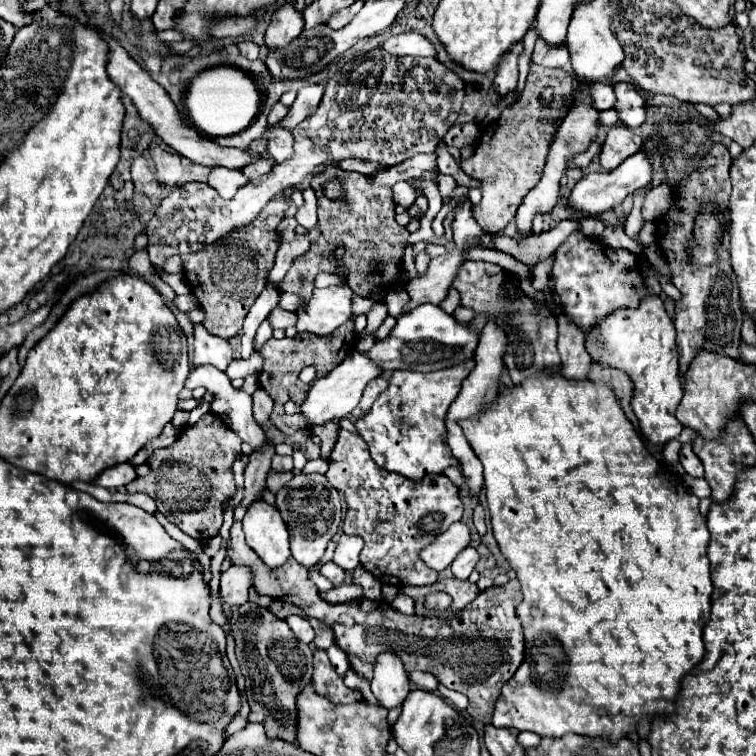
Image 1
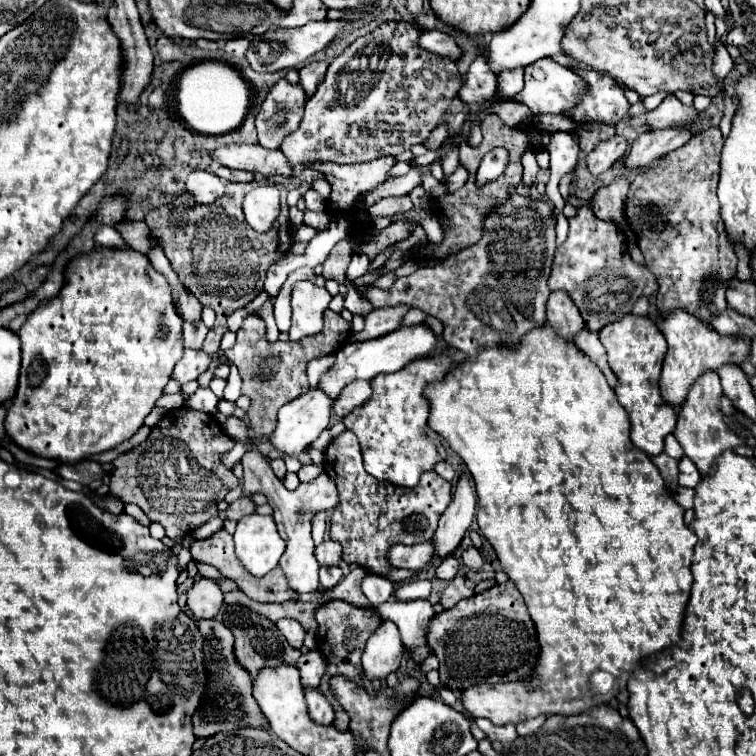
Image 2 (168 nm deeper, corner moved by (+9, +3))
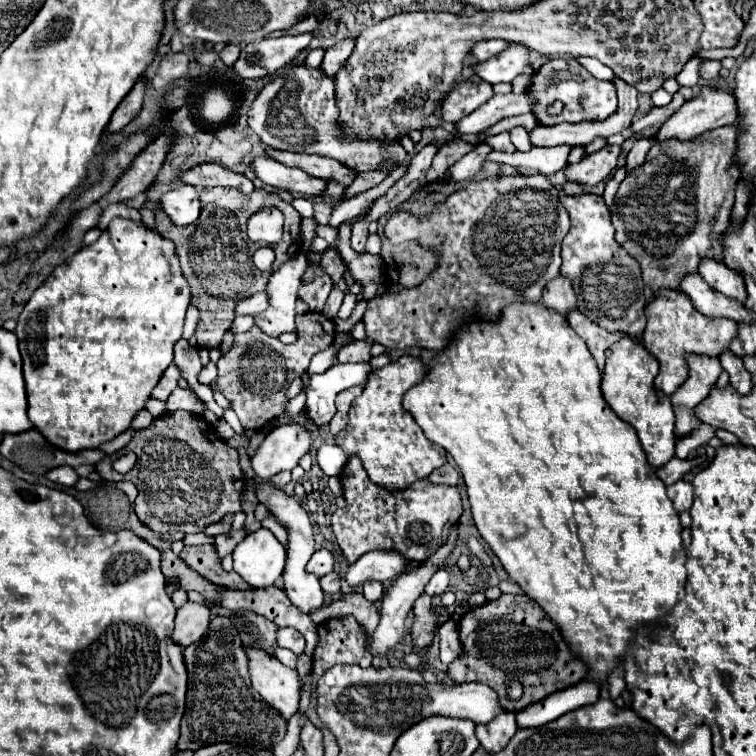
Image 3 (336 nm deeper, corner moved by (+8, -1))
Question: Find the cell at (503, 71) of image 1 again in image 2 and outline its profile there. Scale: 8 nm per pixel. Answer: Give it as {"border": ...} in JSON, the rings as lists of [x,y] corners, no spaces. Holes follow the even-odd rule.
{"border":[[[478,56],[468,70],[468,78],[462,84],[458,98],[466,104],[484,102],[494,94],[494,90],[496,90],[496,74],[488,68],[488,60],[484,56]]]}

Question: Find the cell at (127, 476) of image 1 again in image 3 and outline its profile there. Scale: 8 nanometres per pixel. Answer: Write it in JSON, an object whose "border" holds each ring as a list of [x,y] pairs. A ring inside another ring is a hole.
{"border":[[[61,466],[61,468],[53,468],[51,472],[47,472],[47,478],[51,482],[57,482],[57,484],[75,486],[77,480],[79,480],[79,474],[73,468],[69,468],[69,466]]]}

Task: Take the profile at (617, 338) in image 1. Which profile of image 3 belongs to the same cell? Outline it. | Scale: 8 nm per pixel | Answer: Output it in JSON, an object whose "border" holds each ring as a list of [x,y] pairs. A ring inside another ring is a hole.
{"border":[[[623,336],[619,342],[609,346],[605,354],[607,354],[607,364],[603,372],[601,390],[603,390],[607,404],[613,408],[617,416],[621,416],[625,422],[629,422],[637,430],[639,442],[645,450],[649,464],[655,468],[667,464],[675,454],[675,440],[677,440],[675,438],[675,414],[673,414],[669,396],[665,396],[653,384],[659,372],[657,358],[647,352],[643,342],[637,342],[629,336]]]}

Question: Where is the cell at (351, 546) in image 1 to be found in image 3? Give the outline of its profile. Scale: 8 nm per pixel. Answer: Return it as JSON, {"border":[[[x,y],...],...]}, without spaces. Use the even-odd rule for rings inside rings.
{"border":[[[325,548],[317,550],[317,552],[311,556],[307,568],[309,568],[309,572],[313,572],[313,574],[319,576],[319,578],[325,576],[325,574],[329,574],[329,572],[333,572],[333,554],[331,554],[329,550],[325,550]]]}

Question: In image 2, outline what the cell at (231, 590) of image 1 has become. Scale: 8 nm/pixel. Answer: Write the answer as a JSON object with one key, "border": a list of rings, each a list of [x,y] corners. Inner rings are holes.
{"border":[[[198,580],[194,586],[188,590],[188,608],[192,614],[192,620],[204,620],[204,618],[214,618],[220,608],[222,608],[222,590],[214,580]]]}

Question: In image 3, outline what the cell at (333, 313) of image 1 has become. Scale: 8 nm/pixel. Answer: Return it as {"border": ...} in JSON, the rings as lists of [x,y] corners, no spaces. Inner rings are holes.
{"border":[[[297,254],[289,264],[283,264],[279,270],[275,270],[269,278],[267,292],[269,292],[269,308],[255,316],[255,324],[271,334],[277,336],[281,332],[293,332],[295,330],[295,304],[299,298],[301,277],[307,268],[307,256]]]}

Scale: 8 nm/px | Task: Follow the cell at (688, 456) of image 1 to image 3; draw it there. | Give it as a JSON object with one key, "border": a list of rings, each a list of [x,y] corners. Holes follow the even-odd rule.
{"border":[[[679,480],[679,482],[675,482],[673,486],[667,488],[667,494],[673,500],[677,512],[689,510],[691,508],[691,498],[693,498],[693,484],[685,482],[685,480]]]}

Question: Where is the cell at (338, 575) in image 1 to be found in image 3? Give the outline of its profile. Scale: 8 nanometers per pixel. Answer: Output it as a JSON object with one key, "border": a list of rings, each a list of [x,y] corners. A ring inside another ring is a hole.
{"border":[[[337,572],[325,574],[321,578],[321,588],[325,594],[339,594],[341,592],[341,576]]]}

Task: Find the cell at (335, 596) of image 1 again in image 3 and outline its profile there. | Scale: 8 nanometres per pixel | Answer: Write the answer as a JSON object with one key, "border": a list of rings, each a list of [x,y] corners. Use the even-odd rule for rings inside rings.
{"border":[[[277,586],[257,588],[249,592],[225,590],[223,608],[229,610],[253,610],[257,614],[265,614],[277,626],[293,626],[301,632],[306,641],[304,653],[312,656],[318,643],[318,625],[313,623],[308,615],[297,610],[285,592]]]}

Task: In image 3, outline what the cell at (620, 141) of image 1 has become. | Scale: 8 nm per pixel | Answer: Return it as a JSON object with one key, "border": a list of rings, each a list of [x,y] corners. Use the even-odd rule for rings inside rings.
{"border":[[[605,146],[591,156],[583,156],[583,160],[577,164],[569,164],[565,168],[565,176],[571,182],[595,186],[603,182],[617,168],[619,154],[621,154],[619,146]]]}

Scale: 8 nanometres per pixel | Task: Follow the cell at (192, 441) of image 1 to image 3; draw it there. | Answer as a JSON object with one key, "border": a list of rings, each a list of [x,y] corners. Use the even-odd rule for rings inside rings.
{"border":[[[185,410],[169,412],[161,418],[155,418],[153,424],[145,430],[139,430],[133,440],[123,448],[123,452],[135,452],[137,464],[127,472],[119,474],[113,470],[113,458],[101,460],[95,470],[99,476],[107,482],[121,482],[129,480],[137,486],[139,496],[135,500],[135,514],[139,520],[149,526],[153,532],[167,534],[167,532],[205,532],[209,524],[219,522],[227,512],[239,512],[241,510],[241,492],[245,488],[245,474],[239,468],[239,454],[235,448],[227,446],[215,432],[215,428],[199,414],[191,414]]]}

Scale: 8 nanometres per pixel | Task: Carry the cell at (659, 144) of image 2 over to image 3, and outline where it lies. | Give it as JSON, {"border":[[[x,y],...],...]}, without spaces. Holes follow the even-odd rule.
{"border":[[[703,86],[701,94],[697,98],[689,100],[687,104],[683,104],[673,116],[669,116],[661,124],[661,128],[655,132],[653,140],[655,142],[665,142],[665,140],[689,142],[689,140],[693,140],[695,136],[699,136],[703,132],[709,132],[709,130],[733,124],[735,120],[737,120],[737,106],[733,104],[733,94],[727,94],[723,90],[715,90],[715,88],[709,88],[709,86]]]}

